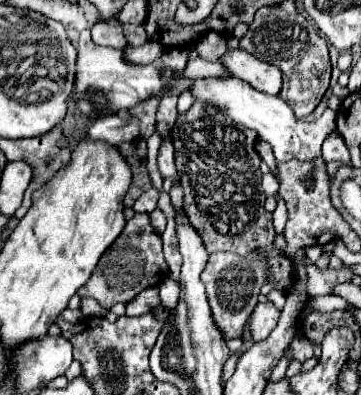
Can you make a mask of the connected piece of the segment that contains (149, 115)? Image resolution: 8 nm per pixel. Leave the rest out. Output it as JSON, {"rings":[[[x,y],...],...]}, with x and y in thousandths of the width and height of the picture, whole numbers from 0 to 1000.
{"rings":[[[410,251],[399,261],[382,261],[371,276],[360,276],[360,286],[388,311],[388,342],[399,352],[410,352],[421,342],[421,332],[427,332],[427,316],[432,316],[432,271],[438,271],[438,251]]]}

